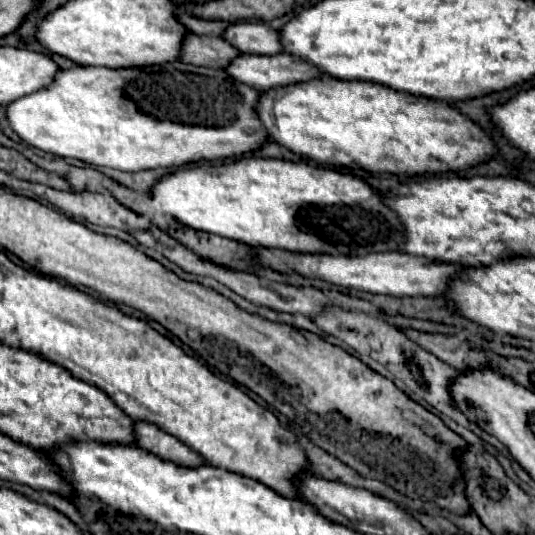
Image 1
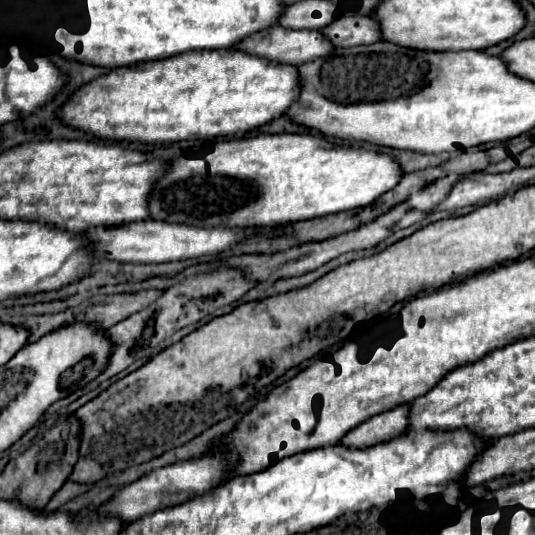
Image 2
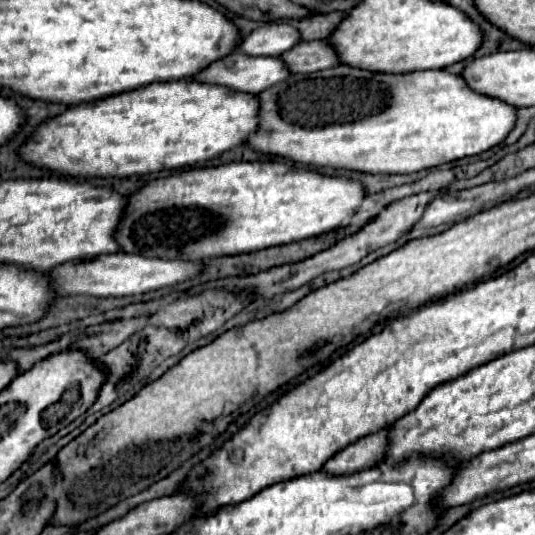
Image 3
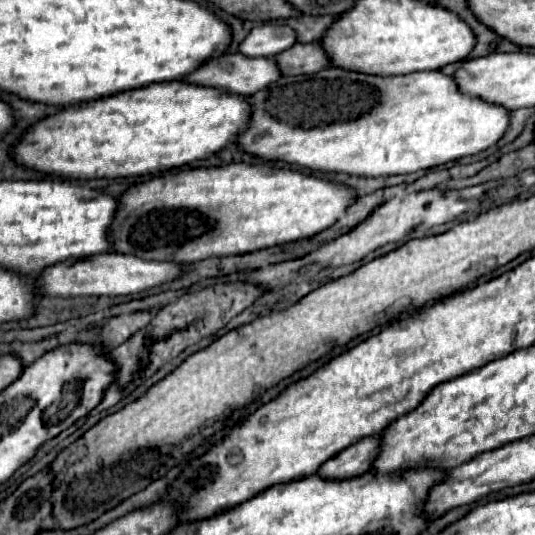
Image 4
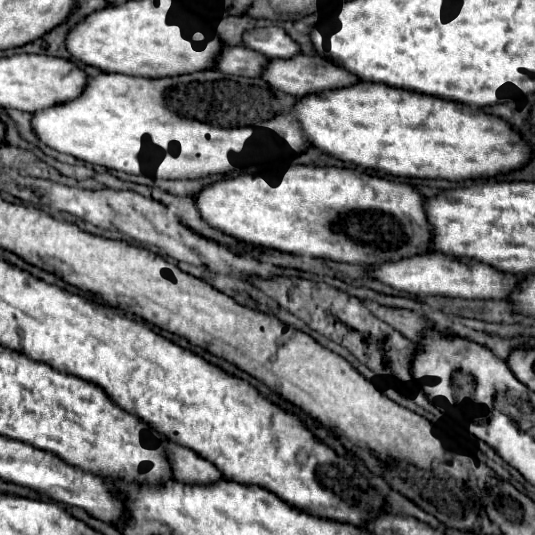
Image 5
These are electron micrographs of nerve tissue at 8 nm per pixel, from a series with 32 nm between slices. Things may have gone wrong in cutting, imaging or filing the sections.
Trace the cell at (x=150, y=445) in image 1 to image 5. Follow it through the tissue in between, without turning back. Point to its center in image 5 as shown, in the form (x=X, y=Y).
(x=190, y=469)

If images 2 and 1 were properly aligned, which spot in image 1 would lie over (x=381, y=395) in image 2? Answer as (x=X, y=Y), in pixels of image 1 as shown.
(x=169, y=416)

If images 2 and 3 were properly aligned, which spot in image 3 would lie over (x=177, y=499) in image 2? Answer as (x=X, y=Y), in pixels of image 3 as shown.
(x=167, y=530)

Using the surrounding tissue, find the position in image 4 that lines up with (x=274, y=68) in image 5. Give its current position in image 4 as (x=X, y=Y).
(x=260, y=68)

